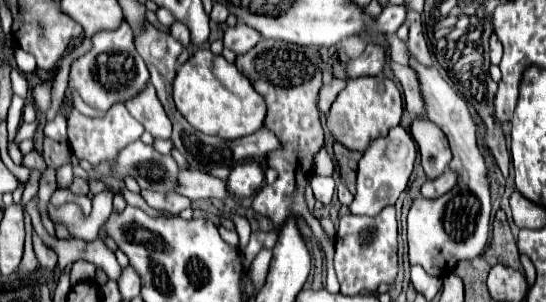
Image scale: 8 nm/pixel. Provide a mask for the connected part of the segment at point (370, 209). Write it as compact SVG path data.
M393 127L387 137L373 139L369 147L365 149L363 157L359 159L357 167L357 193L353 203L349 205L349 211L353 215L377 215L383 207L395 205L397 197L405 191L407 181L413 171L413 163L417 157L415 141L411 139L409 131L399 127Z

